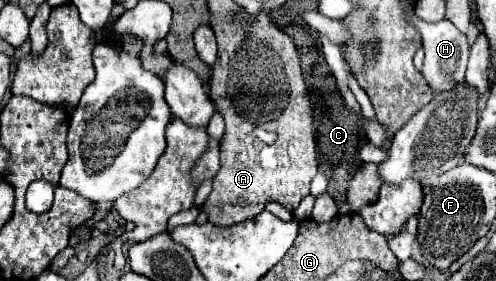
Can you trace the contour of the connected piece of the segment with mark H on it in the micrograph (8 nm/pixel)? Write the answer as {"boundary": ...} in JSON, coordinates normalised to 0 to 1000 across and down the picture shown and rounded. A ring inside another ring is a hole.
{"boundary":[[[829,57],[829,78],[837,100],[845,100],[849,135],[853,135],[853,178],[857,178],[857,228],[853,228],[853,270],[869,299],[877,327],[905,320],[921,292],[938,285],[938,242],[942,242],[942,206],[946,206],[946,149],[942,128],[905,71],[889,71],[877,85],[853,78],[841,57]]]}

